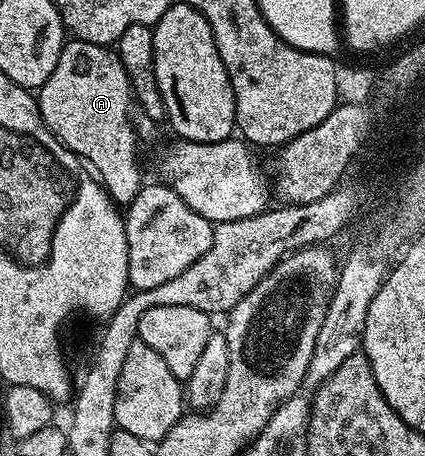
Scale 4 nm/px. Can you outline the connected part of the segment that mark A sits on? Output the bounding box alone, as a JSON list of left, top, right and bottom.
[38,38,142,205]

